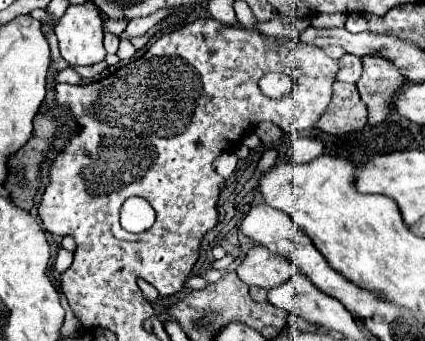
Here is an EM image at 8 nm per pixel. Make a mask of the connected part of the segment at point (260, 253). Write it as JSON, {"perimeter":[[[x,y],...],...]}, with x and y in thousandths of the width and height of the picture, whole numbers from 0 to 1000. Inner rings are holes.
{"perimeter":[[[602,718],[579,742],[555,801],[579,836],[640,848],[640,836],[659,836],[701,801],[701,789],[682,765],[668,765],[668,754],[640,748],[626,724]]]}

